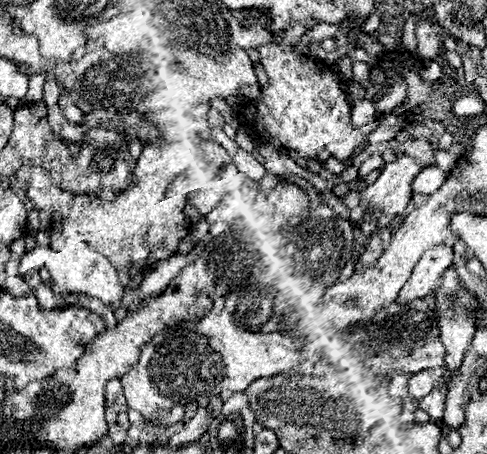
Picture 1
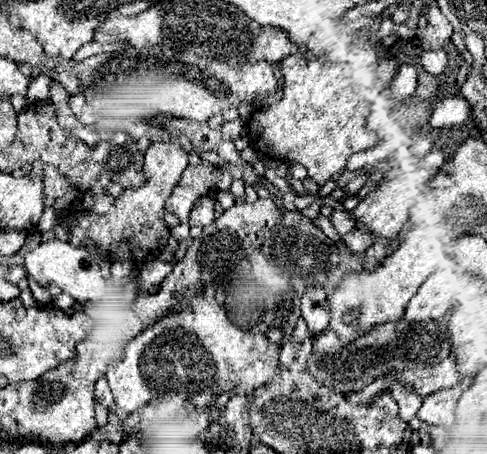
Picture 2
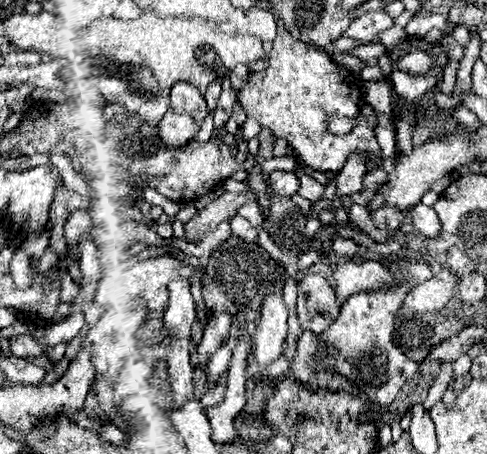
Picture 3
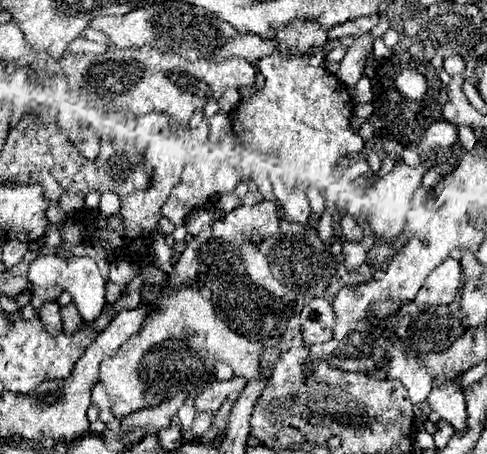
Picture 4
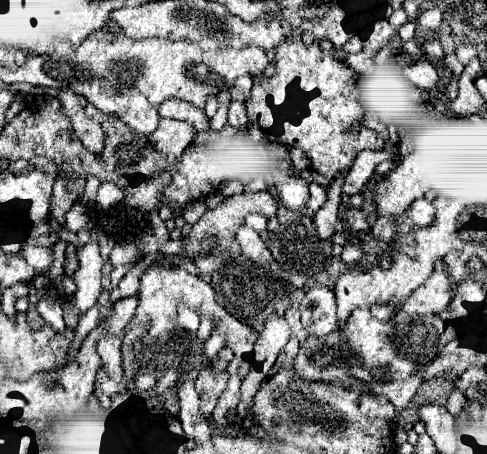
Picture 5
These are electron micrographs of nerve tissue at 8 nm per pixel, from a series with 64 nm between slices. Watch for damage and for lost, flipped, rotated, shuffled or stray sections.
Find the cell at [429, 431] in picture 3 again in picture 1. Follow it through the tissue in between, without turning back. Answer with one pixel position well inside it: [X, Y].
[420, 384]

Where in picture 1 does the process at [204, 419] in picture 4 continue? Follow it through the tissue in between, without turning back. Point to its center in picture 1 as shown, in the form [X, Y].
[200, 423]

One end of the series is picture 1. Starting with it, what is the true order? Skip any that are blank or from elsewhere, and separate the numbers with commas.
1, 2, 4, 5, 3

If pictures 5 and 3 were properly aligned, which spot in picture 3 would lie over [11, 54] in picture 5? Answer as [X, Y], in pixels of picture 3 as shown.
[22, 59]

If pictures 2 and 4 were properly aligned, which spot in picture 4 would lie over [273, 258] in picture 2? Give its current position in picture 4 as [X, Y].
[274, 268]

